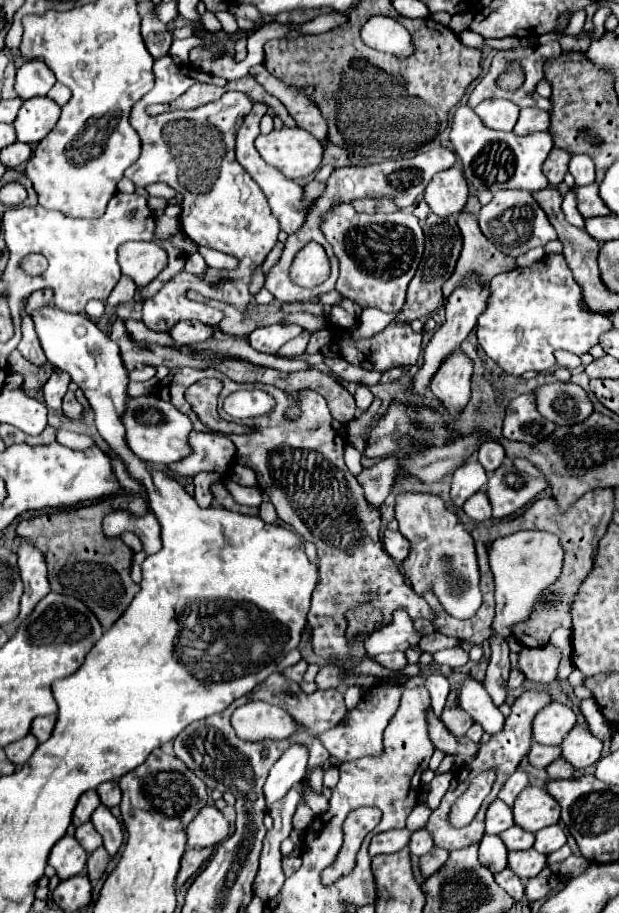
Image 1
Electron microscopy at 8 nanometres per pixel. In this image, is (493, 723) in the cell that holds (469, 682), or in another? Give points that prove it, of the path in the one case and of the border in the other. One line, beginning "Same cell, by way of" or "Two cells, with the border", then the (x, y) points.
Same cell, by way of (480, 703)

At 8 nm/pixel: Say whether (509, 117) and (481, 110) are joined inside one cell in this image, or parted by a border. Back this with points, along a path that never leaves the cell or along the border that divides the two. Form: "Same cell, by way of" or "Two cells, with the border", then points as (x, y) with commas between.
Same cell, by way of (495, 113)

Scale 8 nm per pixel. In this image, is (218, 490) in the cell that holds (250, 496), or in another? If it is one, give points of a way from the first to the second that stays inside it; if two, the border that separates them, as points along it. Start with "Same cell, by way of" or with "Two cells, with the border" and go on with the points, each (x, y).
Two cells, with the border (223, 481), (226, 486), (226, 489), (228, 489), (230, 495), (232, 496), (232, 499), (234, 499), (236, 503), (245, 506), (259, 508)

